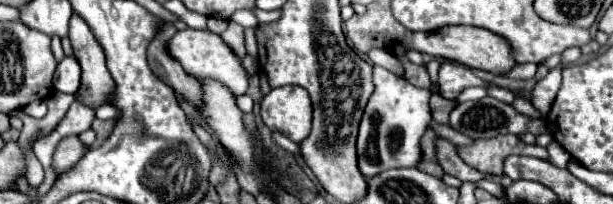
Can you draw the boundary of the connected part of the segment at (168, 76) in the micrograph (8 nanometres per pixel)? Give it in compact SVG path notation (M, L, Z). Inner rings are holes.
M163 22L151 40L151 46L147 46L147 62L155 76L159 76L165 84L169 84L175 92L181 92L189 102L195 104L197 112L201 110L201 86L199 80L183 72L183 66L169 54L167 44L175 34L175 26L171 22Z

